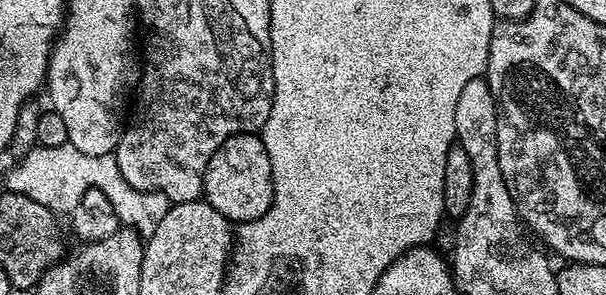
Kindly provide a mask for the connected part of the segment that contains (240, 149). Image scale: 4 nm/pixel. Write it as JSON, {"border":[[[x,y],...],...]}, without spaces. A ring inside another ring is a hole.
{"border":[[[257,134],[228,137],[228,141],[224,141],[220,149],[216,149],[212,161],[208,161],[202,189],[206,202],[212,205],[212,209],[216,209],[216,213],[224,213],[224,217],[230,220],[231,224],[241,225],[264,217],[274,200],[274,190],[272,189],[272,161],[268,161],[268,149],[264,149],[262,138]]]}

